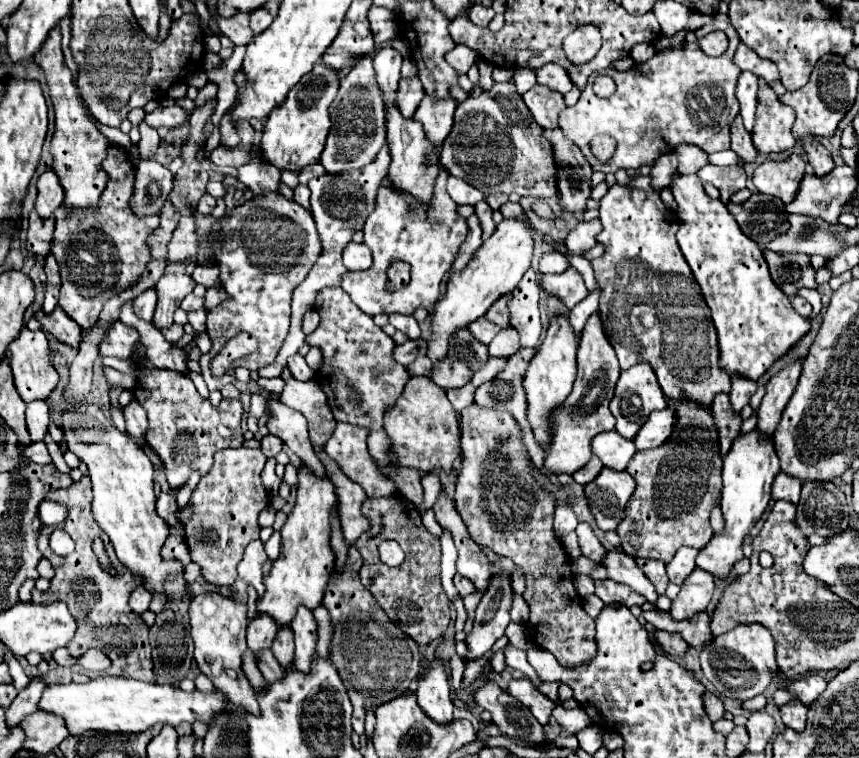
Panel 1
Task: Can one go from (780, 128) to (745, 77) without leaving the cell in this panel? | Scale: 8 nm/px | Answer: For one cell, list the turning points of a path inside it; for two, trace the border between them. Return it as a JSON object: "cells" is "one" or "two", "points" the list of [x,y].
{"cells":"two","points":[[754,126],[758,101],[759,79]]}

